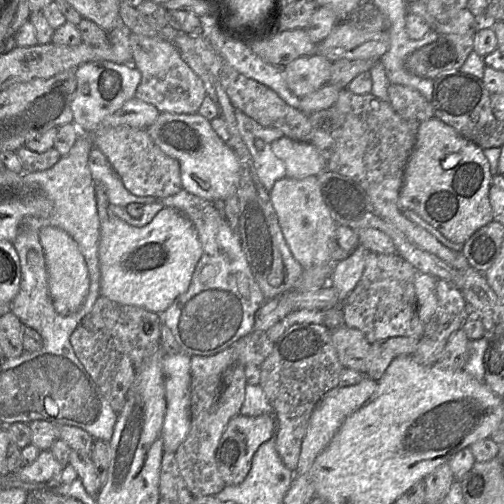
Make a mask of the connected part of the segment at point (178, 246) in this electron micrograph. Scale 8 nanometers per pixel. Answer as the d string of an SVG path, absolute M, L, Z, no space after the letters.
M95 182L95 194L100 220L100 295L122 305L139 306L162 314L178 296L188 290L202 256L203 250L194 224L178 210L165 206L147 225L132 226L110 212L107 191L102 183Z

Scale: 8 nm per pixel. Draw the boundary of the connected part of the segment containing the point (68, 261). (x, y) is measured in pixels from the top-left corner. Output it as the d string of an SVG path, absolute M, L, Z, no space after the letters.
M55 226L43 227L39 232L39 240L44 251L53 306L58 314L70 315L81 307L89 290L89 273L84 257L76 241Z

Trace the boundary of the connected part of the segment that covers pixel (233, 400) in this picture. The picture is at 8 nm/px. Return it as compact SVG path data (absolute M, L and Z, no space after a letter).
M229 347L211 356L191 356L191 424L184 442L175 452L179 471L194 497L215 495L225 487L216 464L216 450L222 433L245 399L246 364L235 348Z

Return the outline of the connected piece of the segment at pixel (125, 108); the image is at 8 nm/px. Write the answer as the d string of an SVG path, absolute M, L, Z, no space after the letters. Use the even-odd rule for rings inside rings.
M133 97L126 101L120 109L105 117L99 127L126 125L133 128L147 128L159 114L155 106Z

